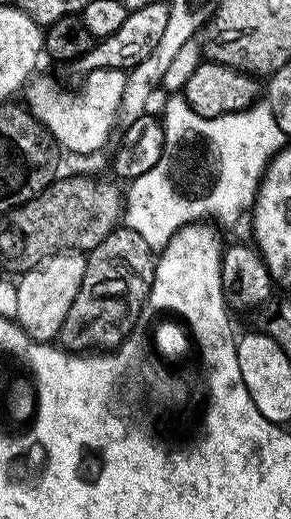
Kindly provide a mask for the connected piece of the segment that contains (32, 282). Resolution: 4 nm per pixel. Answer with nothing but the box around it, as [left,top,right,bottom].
[16,250,85,341]

